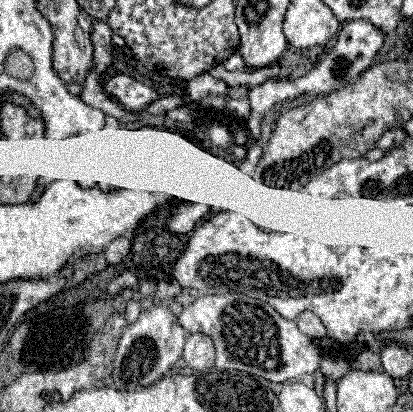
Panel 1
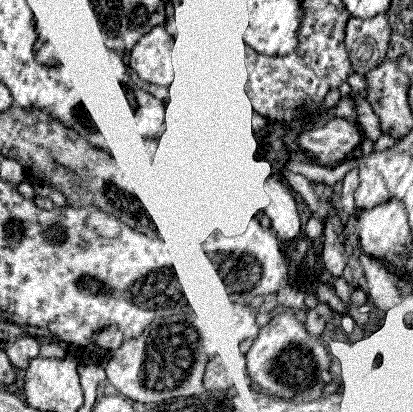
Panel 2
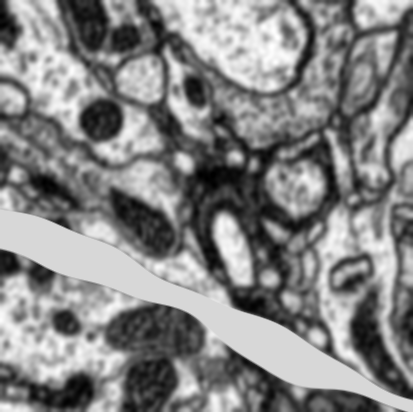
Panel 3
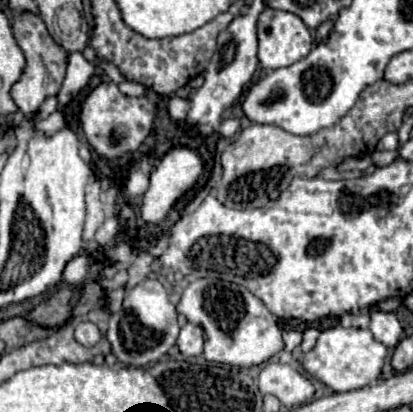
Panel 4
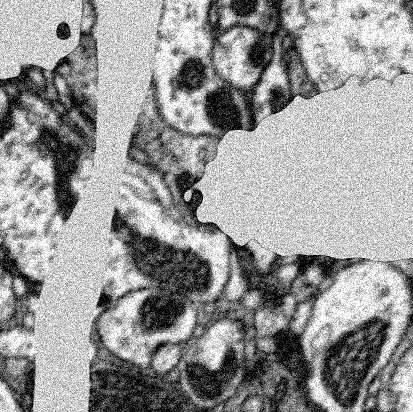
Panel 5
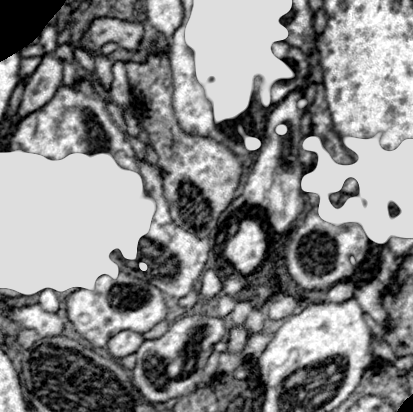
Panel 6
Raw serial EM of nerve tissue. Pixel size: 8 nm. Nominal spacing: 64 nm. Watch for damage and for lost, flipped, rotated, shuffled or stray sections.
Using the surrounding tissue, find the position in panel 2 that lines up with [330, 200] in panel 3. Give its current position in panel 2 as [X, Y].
[362, 150]

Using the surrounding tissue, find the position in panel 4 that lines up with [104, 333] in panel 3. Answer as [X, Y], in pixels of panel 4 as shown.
[279, 263]

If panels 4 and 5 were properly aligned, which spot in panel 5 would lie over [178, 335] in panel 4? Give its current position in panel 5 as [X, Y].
[177, 362]

